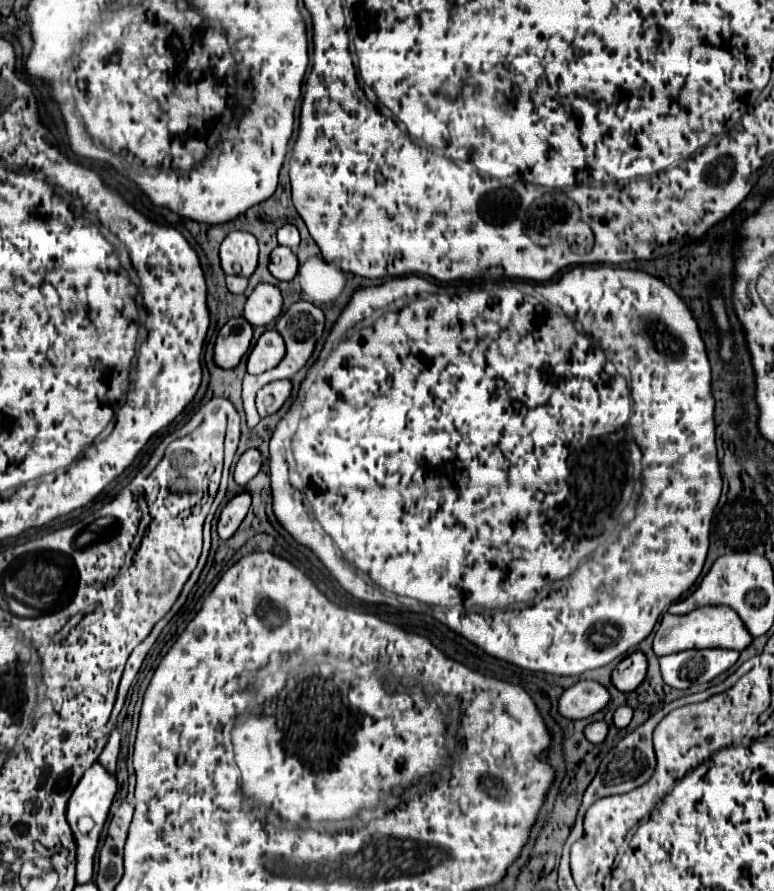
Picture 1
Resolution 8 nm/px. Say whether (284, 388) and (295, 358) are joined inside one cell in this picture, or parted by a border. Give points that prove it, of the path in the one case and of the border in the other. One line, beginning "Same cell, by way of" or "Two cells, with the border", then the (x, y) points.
Two cells, with the border (262, 419), (256, 407), (256, 397), (259, 390), (271, 382), (291, 379)

